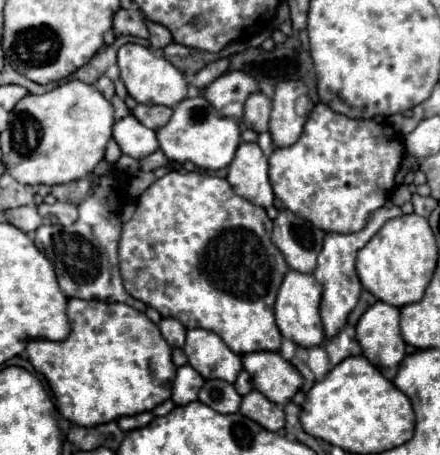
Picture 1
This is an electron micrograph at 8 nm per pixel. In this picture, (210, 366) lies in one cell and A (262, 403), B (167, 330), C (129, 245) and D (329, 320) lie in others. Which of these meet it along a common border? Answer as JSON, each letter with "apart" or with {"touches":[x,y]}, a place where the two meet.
{"A":"apart","B":{"touches":[185,339]},"C":{"touches":[218,337]},"D":"apart"}

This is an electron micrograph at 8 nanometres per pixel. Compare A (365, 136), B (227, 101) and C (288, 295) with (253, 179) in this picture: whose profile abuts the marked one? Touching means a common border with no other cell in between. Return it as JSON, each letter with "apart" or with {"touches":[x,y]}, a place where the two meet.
{"A":{"touches":[269,178]},"B":"apart","C":"apart"}

